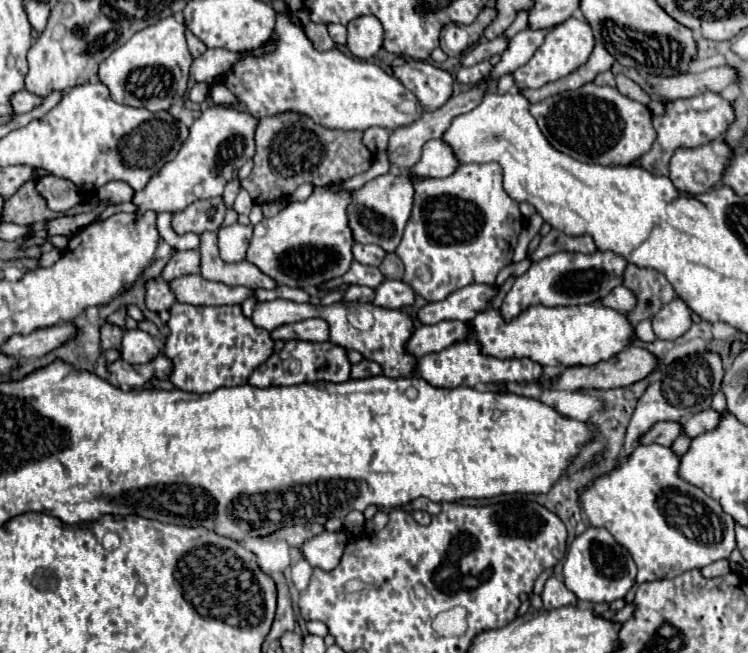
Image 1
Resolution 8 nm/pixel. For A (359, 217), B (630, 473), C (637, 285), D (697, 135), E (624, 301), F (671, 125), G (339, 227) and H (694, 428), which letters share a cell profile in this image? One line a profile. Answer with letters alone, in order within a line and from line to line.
A
B
C
D F
E
G
H

